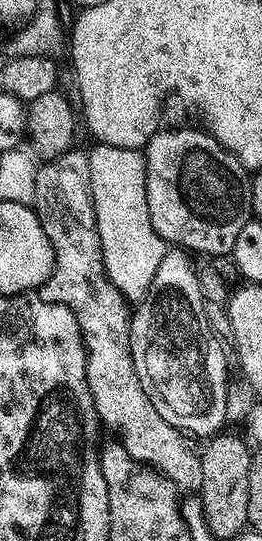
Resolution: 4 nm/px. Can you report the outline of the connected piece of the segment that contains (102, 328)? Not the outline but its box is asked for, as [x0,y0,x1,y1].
[32,147,202,494]

